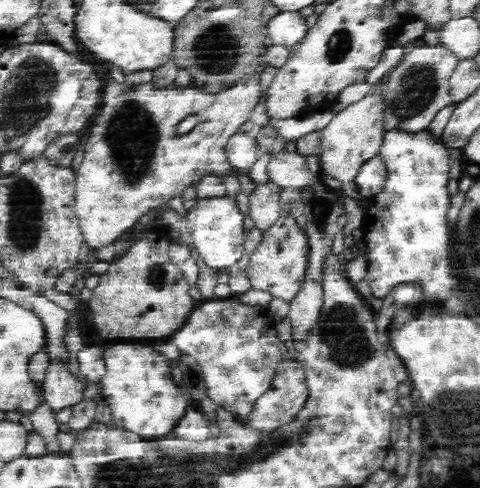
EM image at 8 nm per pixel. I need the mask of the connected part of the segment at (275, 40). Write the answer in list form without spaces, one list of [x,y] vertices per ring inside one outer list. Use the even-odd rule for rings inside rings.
[[[282,12],[275,14],[267,22],[267,35],[270,44],[291,50],[306,36],[307,27],[304,18],[298,12]]]

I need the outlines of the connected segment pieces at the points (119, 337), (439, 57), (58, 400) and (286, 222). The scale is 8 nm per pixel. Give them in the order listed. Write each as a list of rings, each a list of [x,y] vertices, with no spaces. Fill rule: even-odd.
[[[152,232],[134,236],[128,252],[122,252],[118,260],[109,264],[92,289],[88,302],[90,321],[98,336],[109,343],[172,336],[196,306],[188,294],[190,285],[182,280],[178,267],[170,263],[171,238],[150,234]]]
[[[440,45],[415,48],[406,54],[402,64],[387,75],[389,88],[386,91],[384,130],[386,132],[397,130],[408,134],[426,131],[438,112],[453,104],[449,79],[458,64],[458,59]]]
[[[50,364],[44,375],[46,404],[57,413],[62,408],[84,400],[84,382],[68,371],[64,364]]]
[[[295,216],[278,217],[262,231],[261,239],[250,254],[247,277],[251,286],[271,294],[272,298],[292,301],[302,290],[310,264],[308,233],[298,226]]]

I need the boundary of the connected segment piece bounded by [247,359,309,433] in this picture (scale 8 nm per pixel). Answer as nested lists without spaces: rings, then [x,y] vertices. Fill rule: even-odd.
[[[284,359],[276,370],[270,388],[254,404],[254,408],[248,416],[247,426],[258,433],[266,433],[282,426],[285,422],[292,421],[298,410],[302,408],[308,394],[309,390],[303,368],[296,360]]]

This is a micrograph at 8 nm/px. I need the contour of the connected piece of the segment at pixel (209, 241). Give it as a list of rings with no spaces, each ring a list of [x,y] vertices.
[[[230,197],[197,199],[195,206],[187,212],[191,247],[203,264],[218,273],[236,267],[243,249],[244,215]]]

